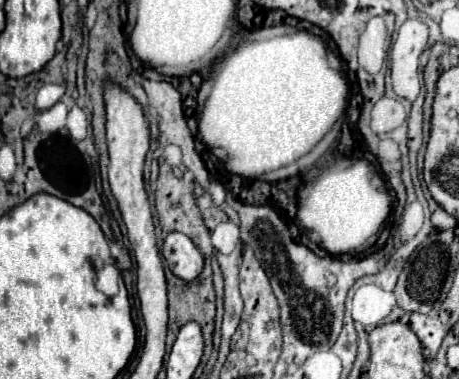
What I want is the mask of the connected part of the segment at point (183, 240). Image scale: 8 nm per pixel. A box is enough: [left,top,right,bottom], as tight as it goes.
[161,232,203,282]

